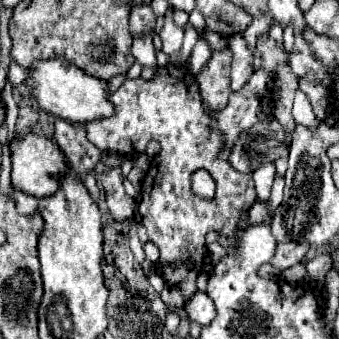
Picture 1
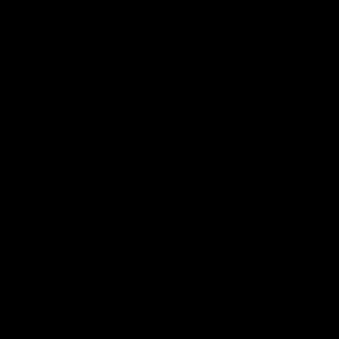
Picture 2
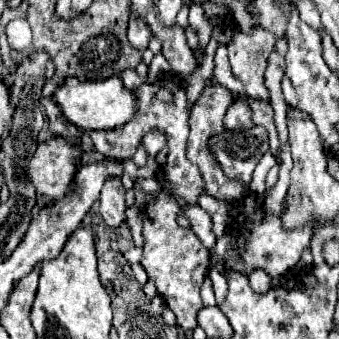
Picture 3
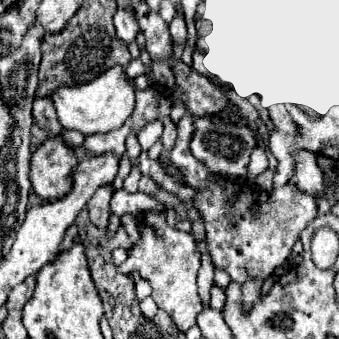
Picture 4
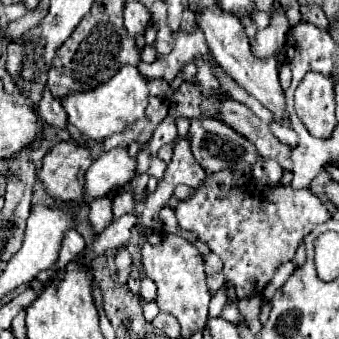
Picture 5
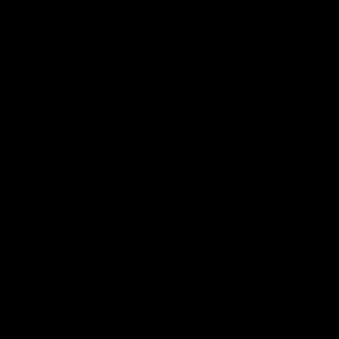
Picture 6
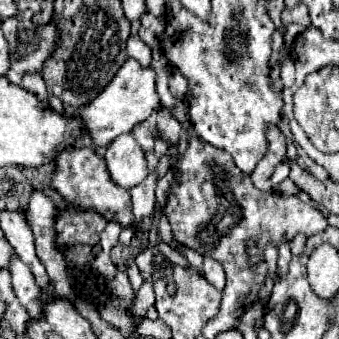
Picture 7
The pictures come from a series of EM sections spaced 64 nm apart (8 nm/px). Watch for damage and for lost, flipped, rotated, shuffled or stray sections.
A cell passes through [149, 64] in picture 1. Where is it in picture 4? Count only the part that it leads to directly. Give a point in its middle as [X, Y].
[125, 21]

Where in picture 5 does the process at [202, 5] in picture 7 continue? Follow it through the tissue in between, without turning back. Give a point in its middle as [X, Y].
[228, 38]

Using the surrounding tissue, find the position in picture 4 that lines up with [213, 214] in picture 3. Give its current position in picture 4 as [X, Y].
[206, 211]

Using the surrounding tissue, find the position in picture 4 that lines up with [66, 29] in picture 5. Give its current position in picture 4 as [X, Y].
[55, 29]

